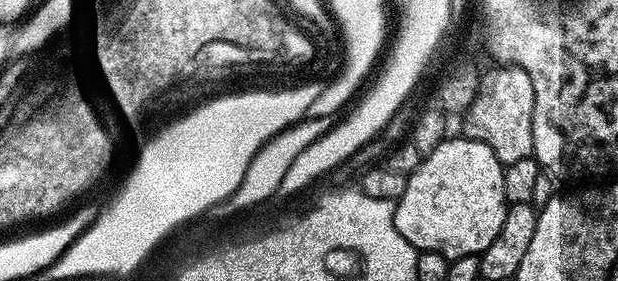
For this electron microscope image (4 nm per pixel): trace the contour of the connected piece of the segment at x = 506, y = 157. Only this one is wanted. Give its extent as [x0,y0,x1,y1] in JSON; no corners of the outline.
[461,65,534,165]

